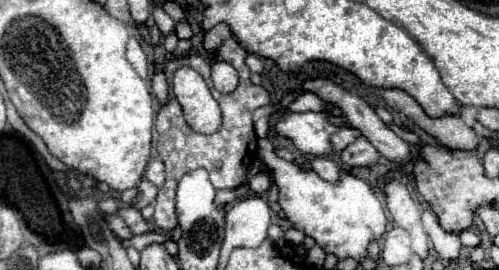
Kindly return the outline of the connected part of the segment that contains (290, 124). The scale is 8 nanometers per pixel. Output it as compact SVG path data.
M285 111L277 123L273 125L273 131L285 139L291 139L293 145L305 153L305 155L329 155L331 143L329 137L339 129L333 127L327 119L329 113L291 113Z

